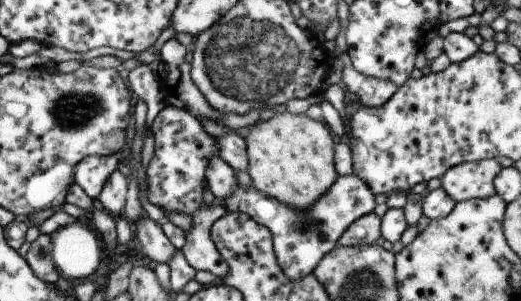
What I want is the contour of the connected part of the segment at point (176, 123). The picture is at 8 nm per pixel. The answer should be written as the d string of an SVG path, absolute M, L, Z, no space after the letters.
M165 105L160 109L155 120L151 123L150 130L154 136L154 154L146 168L148 180L147 199L151 204L158 206L166 214L195 214L203 202L203 193L208 189L207 166L211 158L219 158L219 142L211 136L201 121L187 110L179 110L175 106Z

